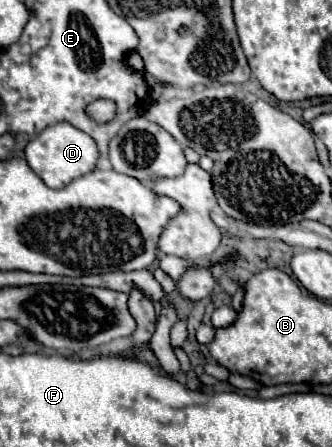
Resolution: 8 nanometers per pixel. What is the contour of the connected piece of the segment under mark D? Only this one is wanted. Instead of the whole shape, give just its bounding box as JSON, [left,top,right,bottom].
[25,122,99,188]

